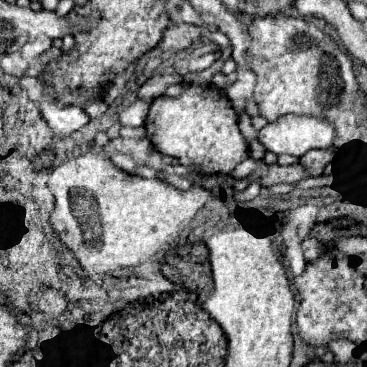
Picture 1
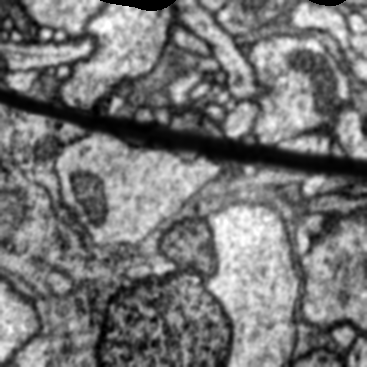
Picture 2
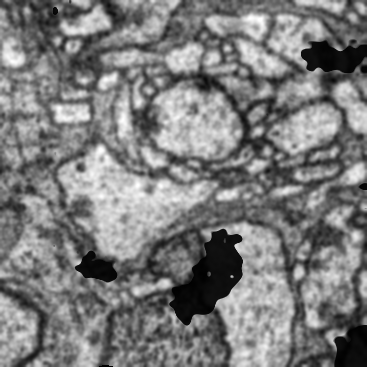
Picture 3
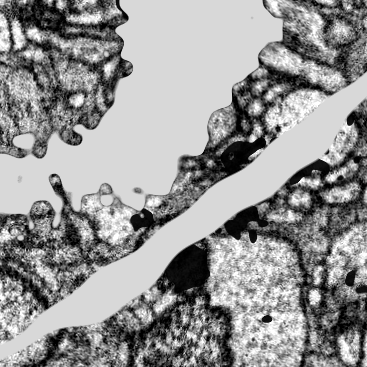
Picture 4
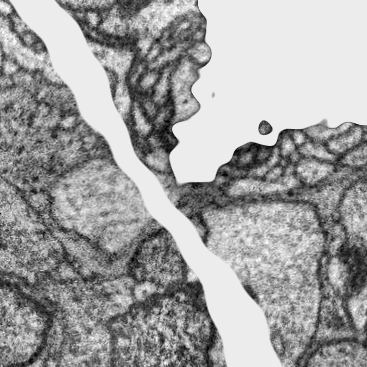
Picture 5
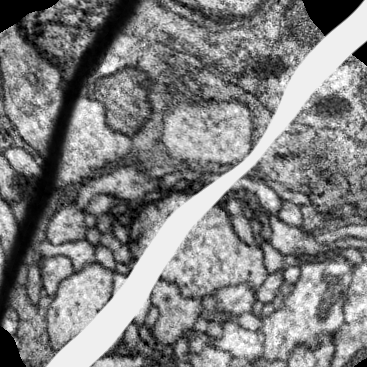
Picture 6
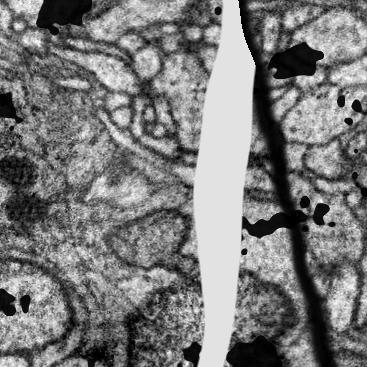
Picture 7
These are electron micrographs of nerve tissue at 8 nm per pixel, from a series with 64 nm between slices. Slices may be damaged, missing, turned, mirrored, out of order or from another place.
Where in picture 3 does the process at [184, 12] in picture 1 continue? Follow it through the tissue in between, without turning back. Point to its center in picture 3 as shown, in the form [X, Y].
[255, 25]

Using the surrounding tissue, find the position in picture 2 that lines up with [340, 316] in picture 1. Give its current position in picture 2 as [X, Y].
[343, 302]

